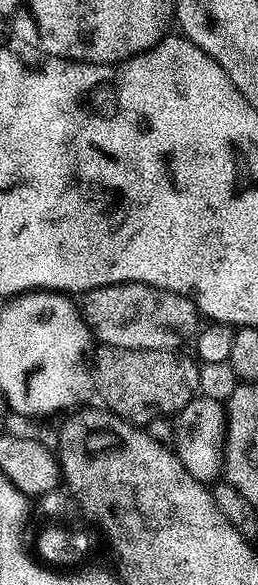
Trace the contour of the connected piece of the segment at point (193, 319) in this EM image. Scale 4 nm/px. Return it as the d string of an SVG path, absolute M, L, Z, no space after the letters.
M117 283L85 292L80 299L80 310L90 326L91 336L108 347L172 351L181 348L181 343L189 344L200 330L200 316L192 300L143 283Z

